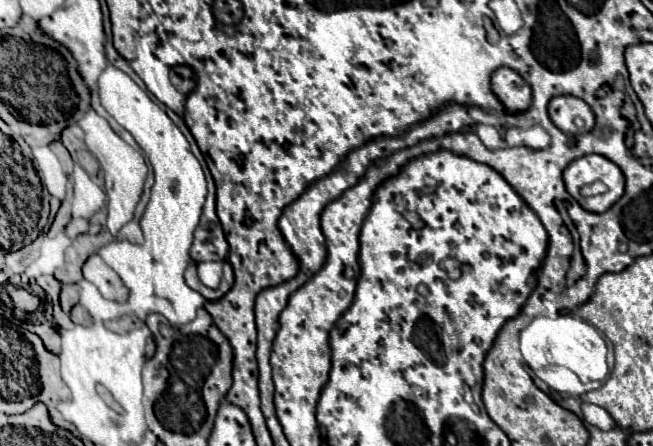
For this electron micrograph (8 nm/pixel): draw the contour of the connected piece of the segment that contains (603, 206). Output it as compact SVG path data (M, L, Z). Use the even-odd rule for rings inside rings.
M583 155L571 161L563 171L563 181L569 195L591 213L605 213L625 191L625 177L621 169L603 155ZM593 181L603 181L609 191L597 197L581 197L579 189Z

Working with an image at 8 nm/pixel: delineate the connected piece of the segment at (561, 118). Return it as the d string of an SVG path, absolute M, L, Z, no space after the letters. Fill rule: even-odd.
M561 95L561 97L553 97L549 103L549 117L551 121L569 135L577 135L577 133L589 133L595 125L595 115L591 111L591 107L573 95ZM581 117L585 121L583 129L577 129L573 119Z

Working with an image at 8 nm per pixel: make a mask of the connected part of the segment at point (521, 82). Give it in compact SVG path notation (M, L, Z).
M499 67L491 75L491 89L503 103L503 107L511 113L527 109L531 105L531 87L525 83L525 79L509 69L509 67Z

